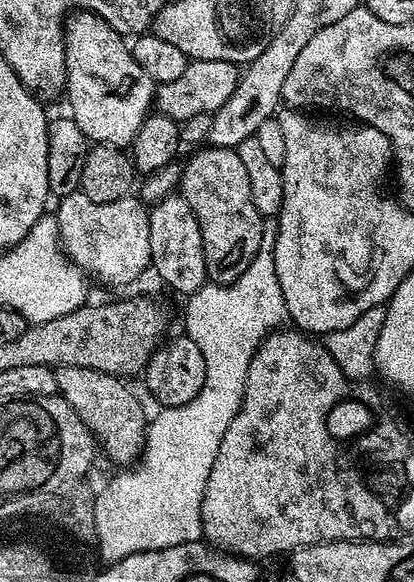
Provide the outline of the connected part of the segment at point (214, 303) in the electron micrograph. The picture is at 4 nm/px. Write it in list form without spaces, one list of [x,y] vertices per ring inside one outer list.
[[[263,218],[260,248],[252,264],[248,264],[248,268],[240,272],[237,280],[231,286],[207,284],[185,299],[185,333],[204,355],[204,388],[200,388],[200,392],[192,396],[188,404],[161,407],[157,411],[159,414],[154,419],[149,419],[146,440],[136,464],[123,469],[123,474],[116,475],[95,496],[94,530],[98,533],[98,554],[103,558],[103,563],[119,562],[128,556],[149,550],[170,552],[202,538],[202,501],[204,488],[208,484],[208,472],[212,472],[212,464],[216,464],[220,440],[224,440],[224,432],[228,432],[228,424],[232,424],[232,416],[236,416],[242,403],[248,364],[252,364],[252,356],[258,345],[288,318],[284,292],[280,292],[280,280],[276,280],[274,245],[277,235],[277,221],[274,218]]]

